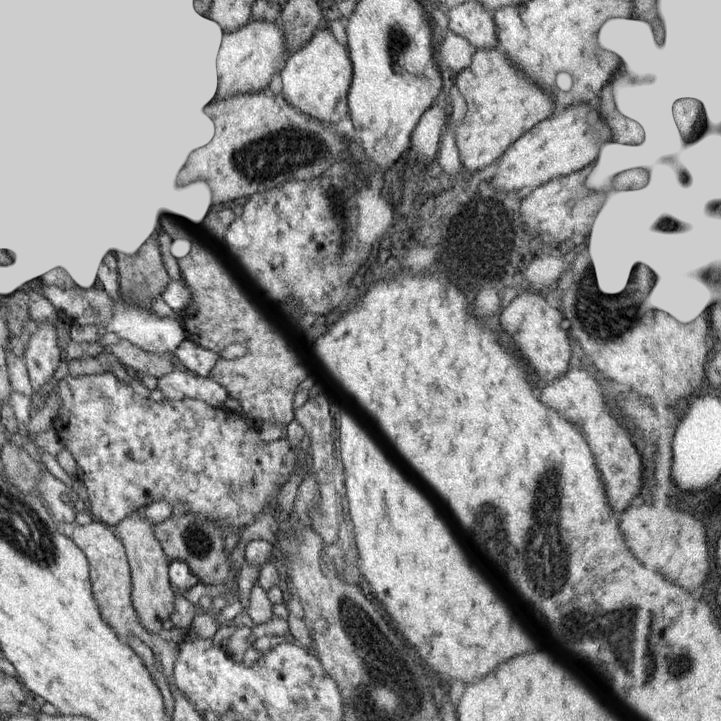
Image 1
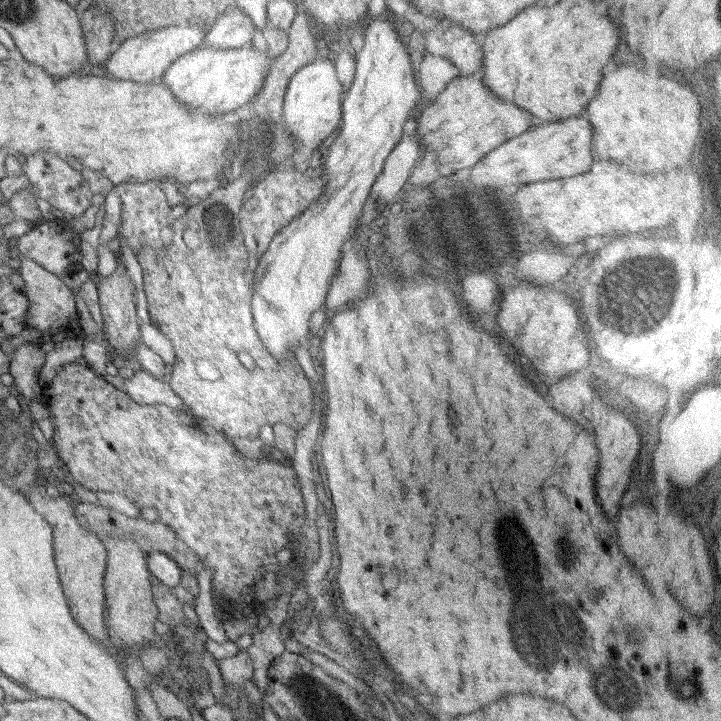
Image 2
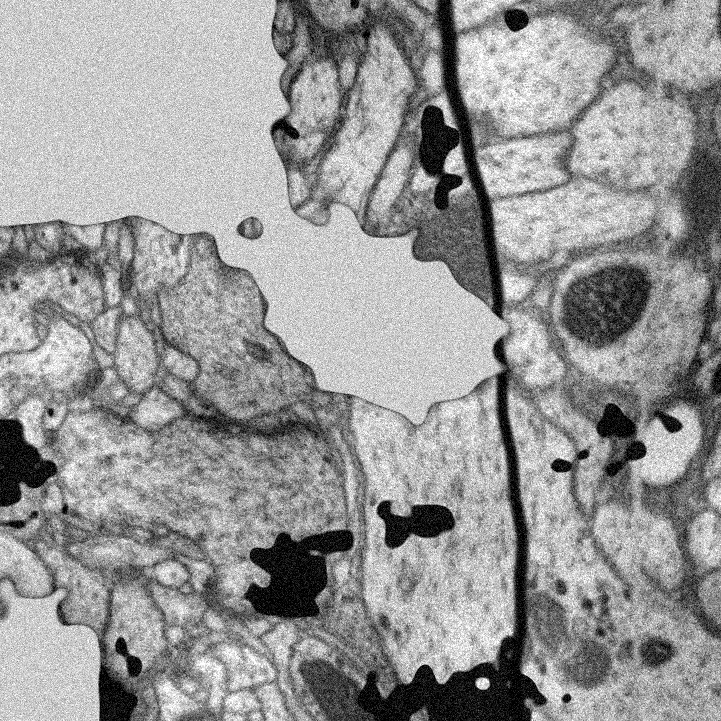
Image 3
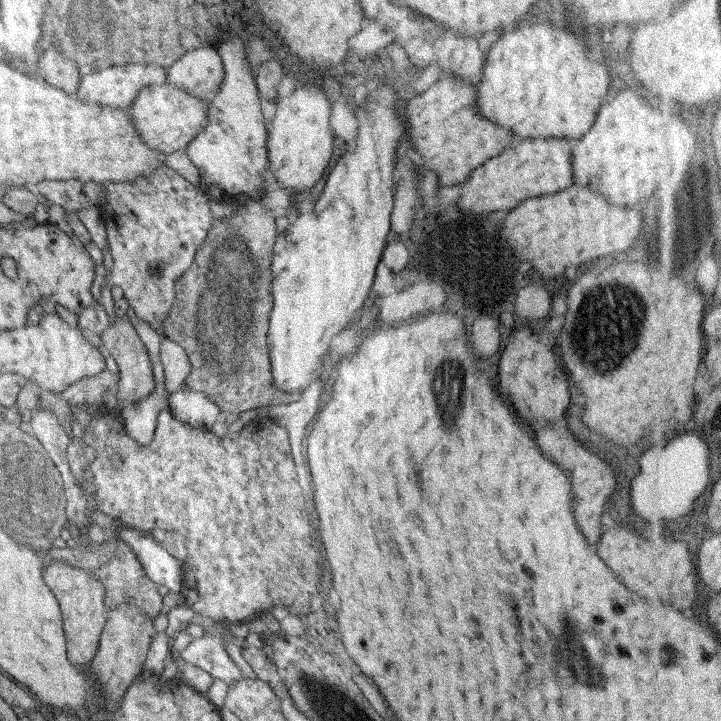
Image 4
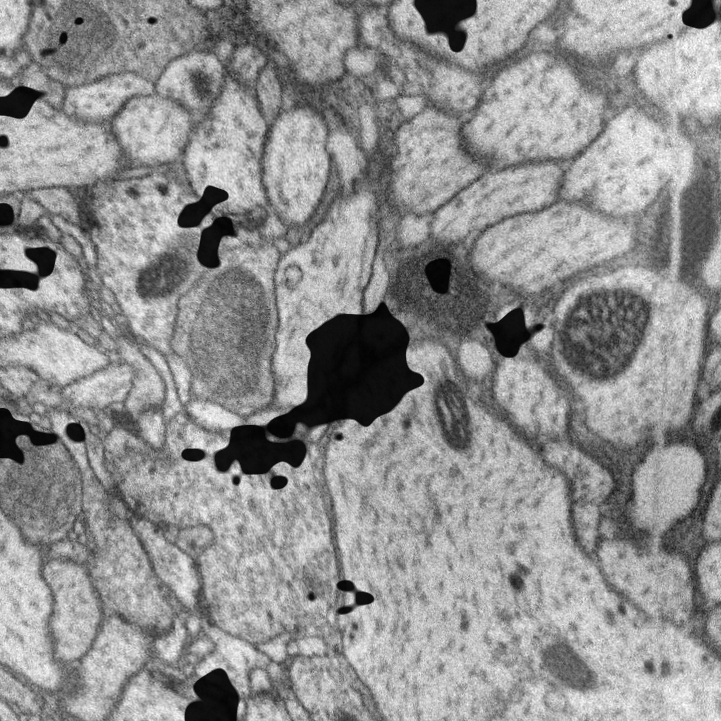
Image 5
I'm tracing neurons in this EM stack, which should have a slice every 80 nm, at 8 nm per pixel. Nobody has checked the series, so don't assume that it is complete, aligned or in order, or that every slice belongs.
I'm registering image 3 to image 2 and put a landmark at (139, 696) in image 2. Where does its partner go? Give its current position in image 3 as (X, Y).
(148, 705)

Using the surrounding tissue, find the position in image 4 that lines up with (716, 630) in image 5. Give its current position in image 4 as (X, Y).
(714, 623)

